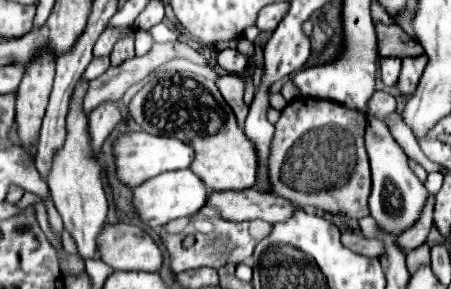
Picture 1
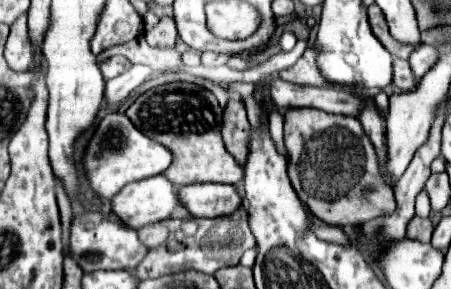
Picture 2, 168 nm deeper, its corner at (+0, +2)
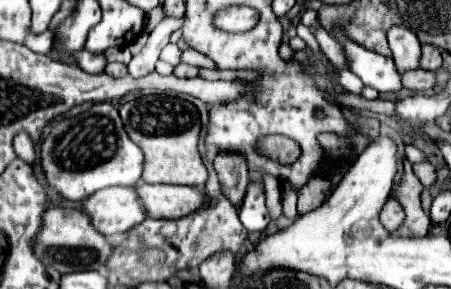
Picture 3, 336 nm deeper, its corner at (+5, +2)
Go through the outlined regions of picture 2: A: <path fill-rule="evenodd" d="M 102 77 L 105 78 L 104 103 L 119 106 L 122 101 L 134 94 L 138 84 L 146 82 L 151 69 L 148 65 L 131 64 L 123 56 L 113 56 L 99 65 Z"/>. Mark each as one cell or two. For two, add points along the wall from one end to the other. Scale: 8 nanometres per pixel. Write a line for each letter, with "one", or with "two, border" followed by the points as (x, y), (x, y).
A: two, border (132, 66), (118, 75), (105, 81)

